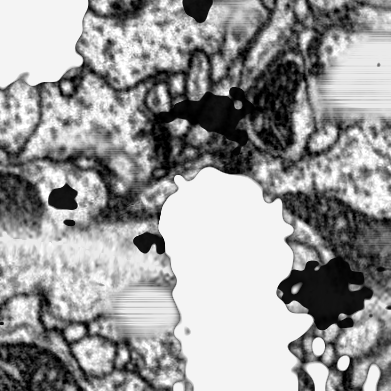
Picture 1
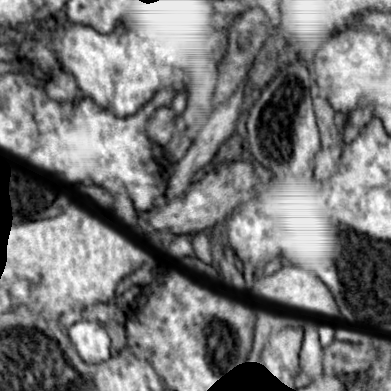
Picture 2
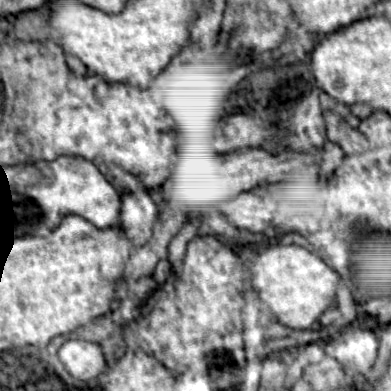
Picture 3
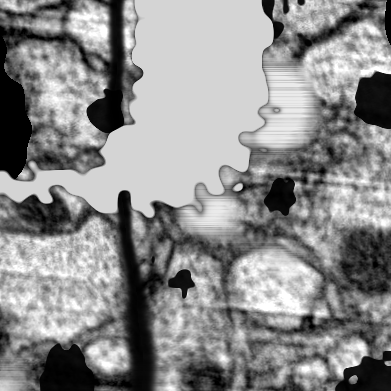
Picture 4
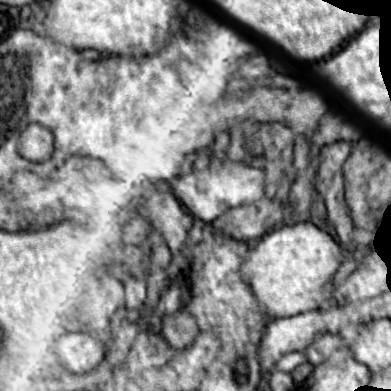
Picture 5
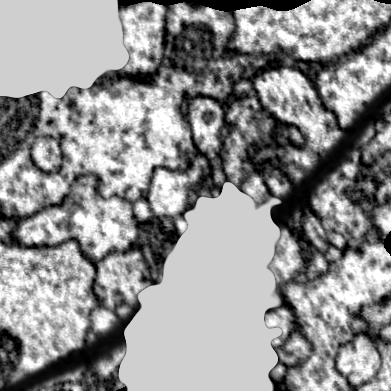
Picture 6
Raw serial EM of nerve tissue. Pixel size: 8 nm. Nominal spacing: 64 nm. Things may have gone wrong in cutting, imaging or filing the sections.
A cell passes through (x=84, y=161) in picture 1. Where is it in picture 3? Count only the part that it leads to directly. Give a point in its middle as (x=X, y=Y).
(x=128, y=182)

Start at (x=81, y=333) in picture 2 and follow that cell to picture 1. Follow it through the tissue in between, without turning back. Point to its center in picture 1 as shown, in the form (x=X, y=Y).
(x=97, y=356)

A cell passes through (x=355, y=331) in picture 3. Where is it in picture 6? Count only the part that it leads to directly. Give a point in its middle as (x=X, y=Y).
(x=358, y=363)

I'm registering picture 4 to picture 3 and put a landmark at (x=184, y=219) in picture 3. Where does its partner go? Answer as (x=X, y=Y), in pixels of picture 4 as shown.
(x=170, y=221)

